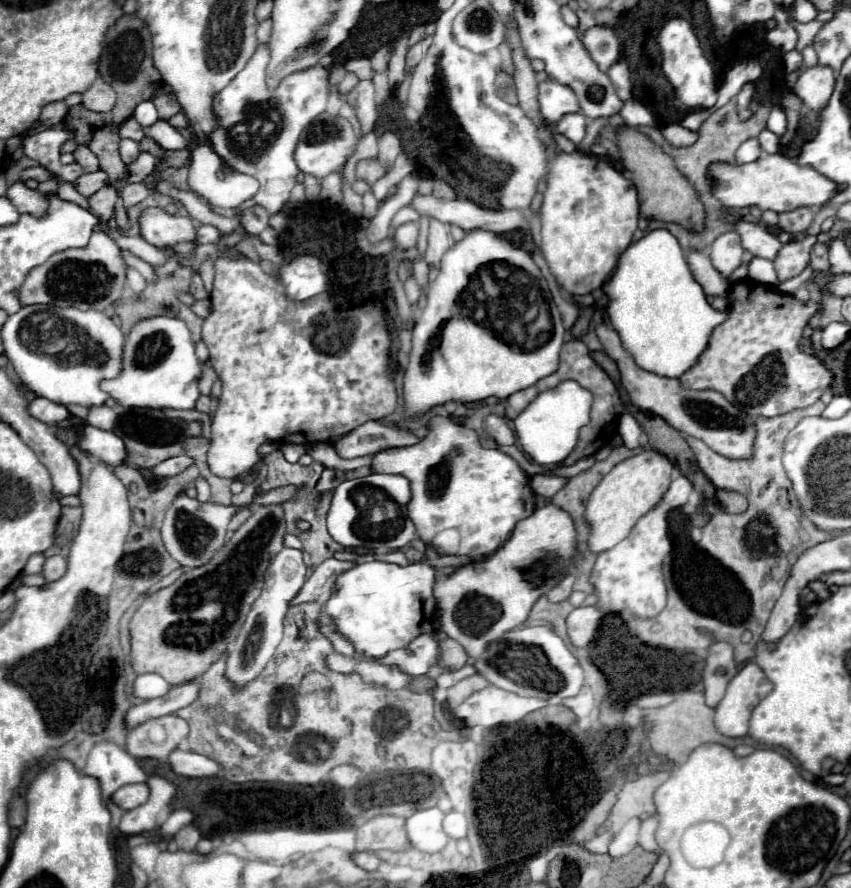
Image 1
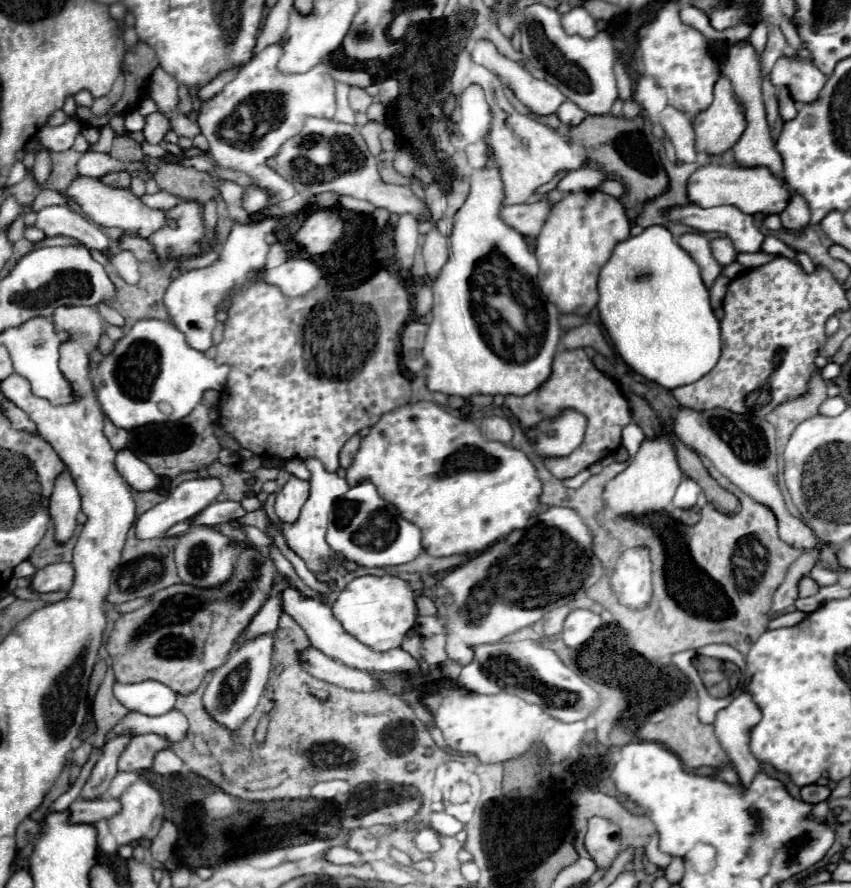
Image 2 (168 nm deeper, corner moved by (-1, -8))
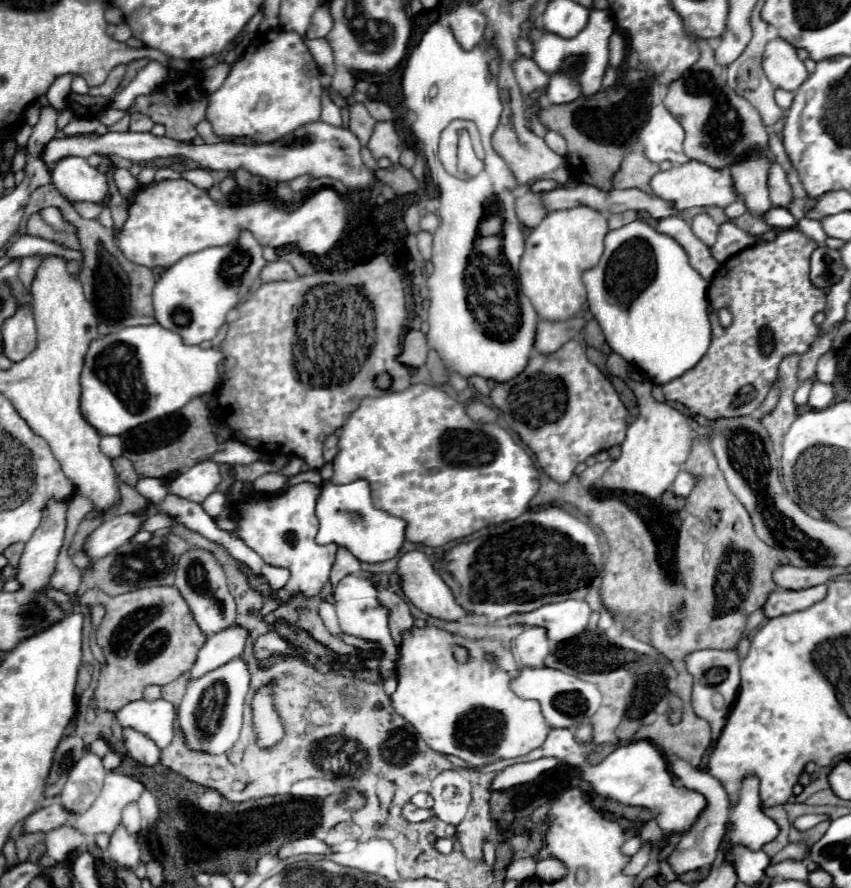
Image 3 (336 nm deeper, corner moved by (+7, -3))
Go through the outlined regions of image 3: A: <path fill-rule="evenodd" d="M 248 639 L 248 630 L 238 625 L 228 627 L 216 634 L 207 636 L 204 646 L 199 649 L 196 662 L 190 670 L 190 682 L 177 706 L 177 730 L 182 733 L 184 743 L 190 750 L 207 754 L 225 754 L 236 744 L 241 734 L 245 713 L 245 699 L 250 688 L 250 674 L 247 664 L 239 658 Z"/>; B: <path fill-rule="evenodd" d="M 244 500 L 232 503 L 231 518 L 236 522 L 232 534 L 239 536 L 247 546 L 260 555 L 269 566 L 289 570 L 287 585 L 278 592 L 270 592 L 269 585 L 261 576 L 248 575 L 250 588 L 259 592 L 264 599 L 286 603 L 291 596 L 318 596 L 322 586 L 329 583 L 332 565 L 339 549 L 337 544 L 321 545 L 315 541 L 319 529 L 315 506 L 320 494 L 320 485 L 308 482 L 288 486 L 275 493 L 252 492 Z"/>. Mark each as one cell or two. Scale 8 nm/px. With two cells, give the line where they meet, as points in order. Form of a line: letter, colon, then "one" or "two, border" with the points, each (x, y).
A: two, border (238, 658), (233, 657), (222, 665), (207, 671), (199, 678), (190, 681)
B: one

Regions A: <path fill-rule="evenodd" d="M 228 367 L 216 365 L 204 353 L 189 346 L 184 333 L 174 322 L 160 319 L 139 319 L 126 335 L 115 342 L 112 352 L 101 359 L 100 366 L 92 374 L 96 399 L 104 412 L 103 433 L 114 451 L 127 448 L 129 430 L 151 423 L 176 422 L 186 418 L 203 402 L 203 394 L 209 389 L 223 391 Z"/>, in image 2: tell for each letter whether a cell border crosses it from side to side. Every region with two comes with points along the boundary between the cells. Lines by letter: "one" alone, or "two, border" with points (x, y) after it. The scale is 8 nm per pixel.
A: two, border (105, 417), (107, 416), (117, 426), (128, 430)

